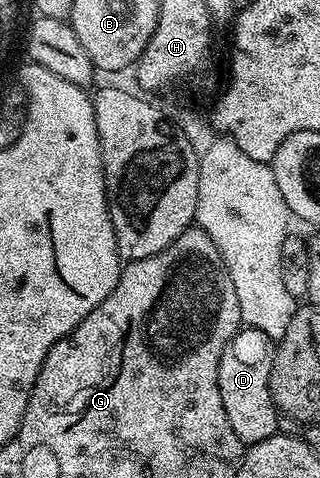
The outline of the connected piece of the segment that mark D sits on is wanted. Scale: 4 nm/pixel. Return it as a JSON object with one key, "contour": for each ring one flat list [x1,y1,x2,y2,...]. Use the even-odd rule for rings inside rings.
{"contour":[[244,326,227,342,225,353,221,353,221,405,225,405,225,417,229,417,233,433,237,433,237,437,244,445,265,441,280,430,281,415,269,389,275,348,276,344,261,329]]}

